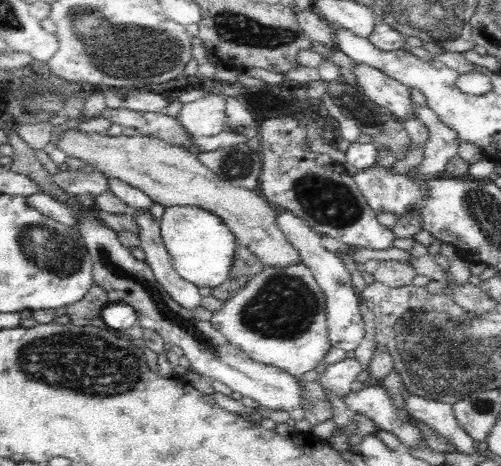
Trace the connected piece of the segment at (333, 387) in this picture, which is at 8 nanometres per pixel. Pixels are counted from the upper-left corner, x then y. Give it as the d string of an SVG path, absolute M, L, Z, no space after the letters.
M345 357L343 360L327 365L324 372L318 374L317 380L339 398L350 394L351 384L356 381L356 376L363 370L363 365L356 358Z

